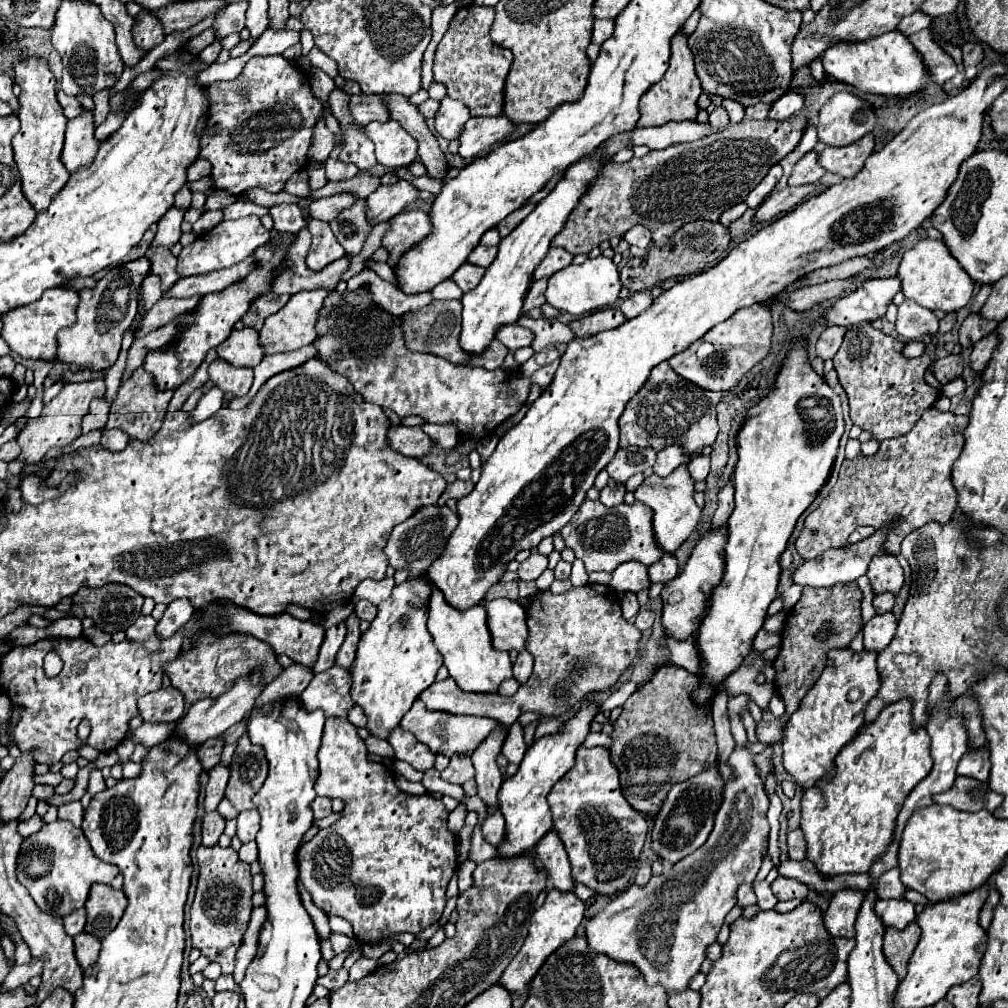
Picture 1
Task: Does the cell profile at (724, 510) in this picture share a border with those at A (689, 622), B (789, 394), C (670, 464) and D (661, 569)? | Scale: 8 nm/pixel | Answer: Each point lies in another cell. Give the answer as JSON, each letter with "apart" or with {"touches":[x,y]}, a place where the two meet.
{"A":{"touches":[719,525]},"B":{"touches":[734,500]},"C":"apart","D":"apart"}

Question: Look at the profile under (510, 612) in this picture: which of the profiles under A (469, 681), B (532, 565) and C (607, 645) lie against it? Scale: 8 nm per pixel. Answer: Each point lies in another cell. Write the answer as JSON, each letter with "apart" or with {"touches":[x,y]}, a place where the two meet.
{"A":{"touches":[489,631]},"B":"apart","C":{"touches":[527,629]}}

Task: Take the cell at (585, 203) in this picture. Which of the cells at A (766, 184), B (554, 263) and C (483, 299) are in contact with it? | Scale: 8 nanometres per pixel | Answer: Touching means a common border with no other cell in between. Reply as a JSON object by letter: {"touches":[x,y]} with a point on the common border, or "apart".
{"A":{"touches":[759,181]},"B":{"touches":[564,249]},"C":{"touches":[576,204]}}

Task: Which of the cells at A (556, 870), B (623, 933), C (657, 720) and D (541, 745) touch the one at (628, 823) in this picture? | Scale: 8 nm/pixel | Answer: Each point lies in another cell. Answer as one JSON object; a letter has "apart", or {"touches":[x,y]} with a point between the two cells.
{"A":{"touches":[566,854]},"B":{"touches":[622,890]},"C":{"touches":[620,783]},"D":{"touches":[555,783]}}

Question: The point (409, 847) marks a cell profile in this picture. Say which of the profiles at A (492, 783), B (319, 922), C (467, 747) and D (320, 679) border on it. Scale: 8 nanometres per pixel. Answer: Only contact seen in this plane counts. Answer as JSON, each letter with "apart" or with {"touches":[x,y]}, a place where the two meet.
{"A":"apart","B":{"touches":[312,898]},"C":"apart","D":{"touches":[337,716]}}

